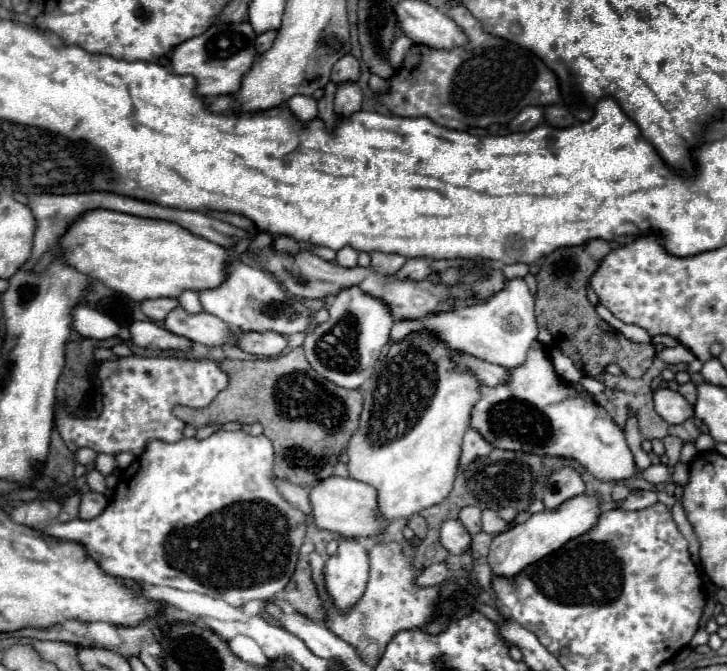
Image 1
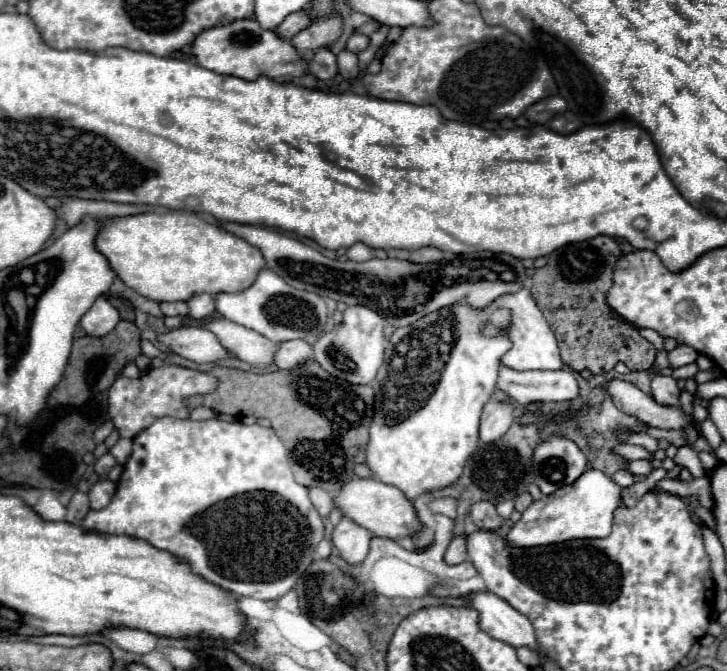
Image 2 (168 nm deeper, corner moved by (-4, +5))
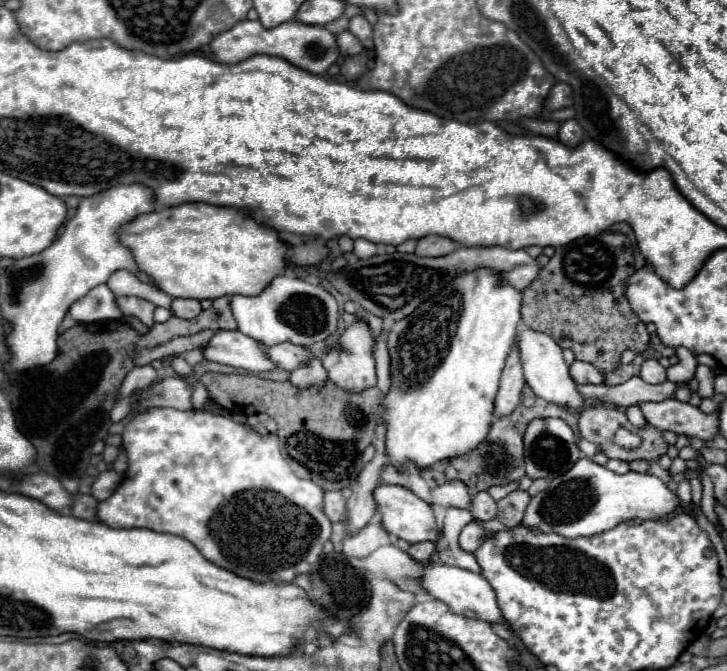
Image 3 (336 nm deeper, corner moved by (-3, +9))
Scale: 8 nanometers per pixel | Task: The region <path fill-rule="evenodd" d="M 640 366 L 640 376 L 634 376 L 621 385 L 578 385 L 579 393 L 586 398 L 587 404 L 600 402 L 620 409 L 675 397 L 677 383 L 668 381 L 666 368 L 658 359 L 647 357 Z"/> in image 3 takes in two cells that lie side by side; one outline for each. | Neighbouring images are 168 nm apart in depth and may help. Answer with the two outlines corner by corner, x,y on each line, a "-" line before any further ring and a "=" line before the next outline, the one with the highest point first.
647,357
640,366
640,377
643,381
648,382
648,384
661,384
661,382
668,381
666,368
661,366
658,359
=
634,376
621,385
578,385
579,393
586,398
587,404
604,403
627,409
633,404
643,402
662,402
675,397
677,383
671,381
661,384
648,384
640,376

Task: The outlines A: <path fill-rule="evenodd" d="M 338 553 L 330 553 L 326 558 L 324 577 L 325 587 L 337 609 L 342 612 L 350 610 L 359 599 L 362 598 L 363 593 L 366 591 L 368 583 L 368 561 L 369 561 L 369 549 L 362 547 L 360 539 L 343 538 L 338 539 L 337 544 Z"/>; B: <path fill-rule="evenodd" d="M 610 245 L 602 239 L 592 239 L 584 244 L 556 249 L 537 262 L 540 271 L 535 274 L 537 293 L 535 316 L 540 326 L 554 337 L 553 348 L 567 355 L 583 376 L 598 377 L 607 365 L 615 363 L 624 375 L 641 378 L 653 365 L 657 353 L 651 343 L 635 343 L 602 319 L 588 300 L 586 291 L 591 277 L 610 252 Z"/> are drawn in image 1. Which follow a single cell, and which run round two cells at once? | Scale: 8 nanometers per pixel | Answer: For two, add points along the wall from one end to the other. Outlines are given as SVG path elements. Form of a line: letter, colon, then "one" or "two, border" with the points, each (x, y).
A: one
B: one

